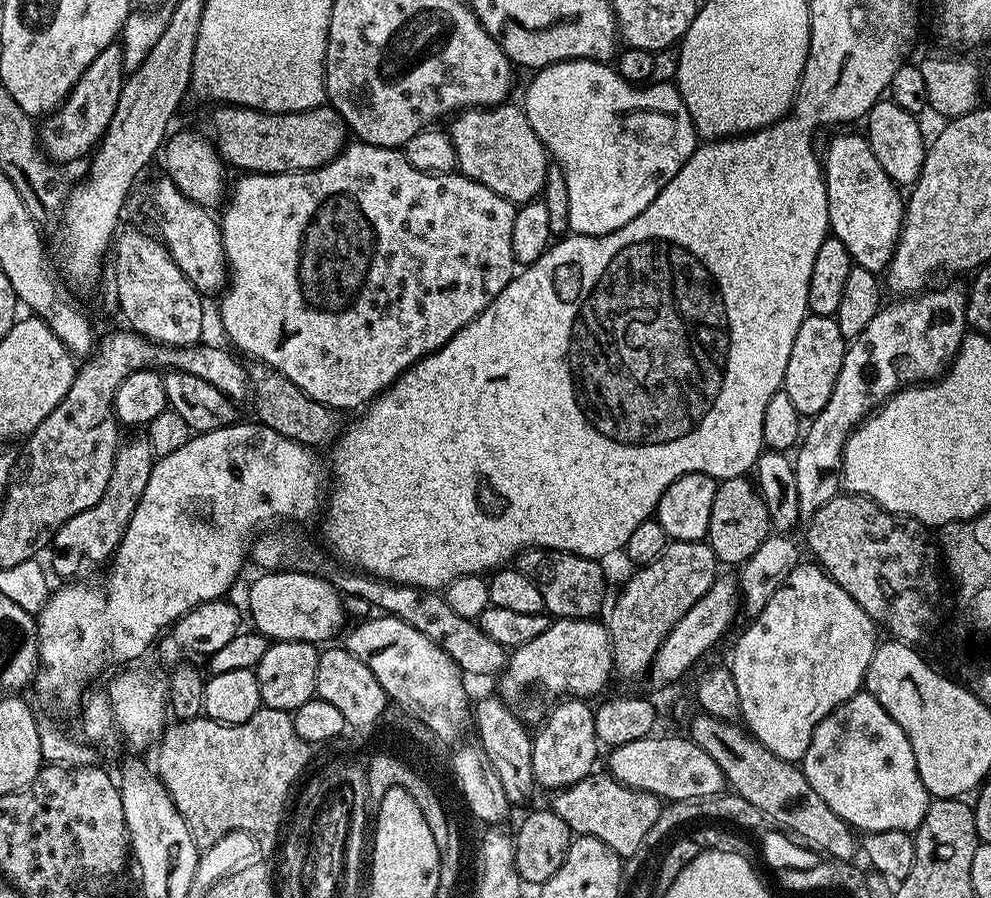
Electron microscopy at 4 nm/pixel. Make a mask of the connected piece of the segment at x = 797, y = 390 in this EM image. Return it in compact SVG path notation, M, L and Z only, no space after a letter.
M805 316L802 326L798 326L798 334L794 334L794 346L790 346L790 358L786 362L786 374L782 391L794 402L801 417L817 416L830 402L830 394L834 394L834 382L842 370L846 341L842 330L838 330L838 322L831 316Z

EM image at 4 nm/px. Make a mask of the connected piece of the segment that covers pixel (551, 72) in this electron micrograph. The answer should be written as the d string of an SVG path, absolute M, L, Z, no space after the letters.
M560 60L556 64L547 64L533 76L536 77L529 82L528 89L524 92L522 107L534 134L538 134L538 138L547 148L549 157L555 163L557 160L561 170L564 171L564 188L568 191L568 224L572 227L569 229L577 236L610 234L614 230L626 226L626 222L638 218L638 214L642 214L642 210L646 210L646 206L650 206L650 202L654 202L654 198L658 198L658 194L664 189L666 182L670 182L670 178L674 178L678 174L678 170L682 170L682 166L690 158L690 154L694 154L694 150L698 146L696 128L692 124L690 114L686 110L684 100L680 97L680 90L675 83L656 84L657 82L652 82L647 86L628 84L620 77L615 67L598 60Z

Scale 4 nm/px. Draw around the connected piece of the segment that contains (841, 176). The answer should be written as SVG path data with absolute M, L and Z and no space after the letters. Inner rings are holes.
M840 132L822 152L822 171L824 185L828 195L828 227L831 235L836 236L852 255L852 263L857 268L865 268L880 274L892 261L896 243L900 241L900 230L904 227L905 201L900 200L901 189L882 170L878 158L874 158L874 150L868 145L867 135L856 132Z

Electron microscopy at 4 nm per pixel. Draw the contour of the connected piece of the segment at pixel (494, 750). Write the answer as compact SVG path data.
M499 695L484 696L476 704L476 732L480 747L486 750L490 766L494 766L506 790L506 798L513 804L520 804L534 789L532 778L533 737L523 720L504 702Z

